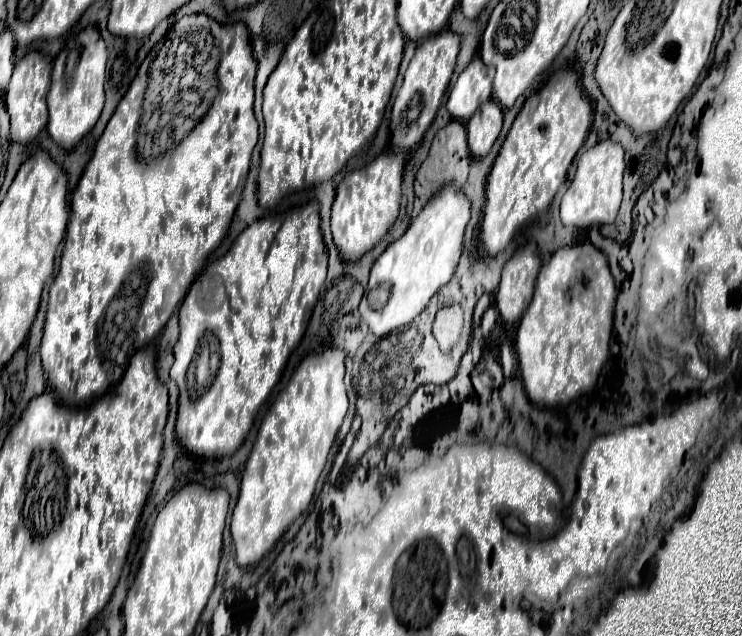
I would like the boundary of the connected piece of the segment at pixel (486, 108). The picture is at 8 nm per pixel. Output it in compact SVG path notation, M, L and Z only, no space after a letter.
M490 99L468 121L468 145L474 157L484 157L492 149L502 129L502 107Z

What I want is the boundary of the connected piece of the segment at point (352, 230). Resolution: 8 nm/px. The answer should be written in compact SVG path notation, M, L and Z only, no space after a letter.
M386 151L370 165L348 173L336 187L336 201L332 205L332 237L340 255L348 261L358 261L394 225L400 213L400 185L406 157L402 153Z

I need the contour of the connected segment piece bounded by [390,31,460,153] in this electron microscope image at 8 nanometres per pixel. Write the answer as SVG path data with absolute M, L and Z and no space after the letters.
M442 31L442 35L430 37L428 41L420 43L408 69L404 75L404 83L398 91L398 97L392 105L390 115L390 133L392 133L392 149L394 151L412 151L428 131L430 123L436 117L436 111L442 103L442 97L448 89L456 57L460 51L460 35L452 31Z

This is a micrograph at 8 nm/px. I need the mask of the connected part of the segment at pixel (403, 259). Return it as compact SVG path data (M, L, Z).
M444 187L426 203L406 233L390 243L376 259L360 301L360 315L376 337L384 337L392 329L412 323L412 319L424 311L432 295L450 281L462 255L462 239L468 221L470 201L466 195L454 187Z

